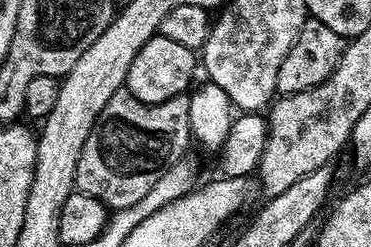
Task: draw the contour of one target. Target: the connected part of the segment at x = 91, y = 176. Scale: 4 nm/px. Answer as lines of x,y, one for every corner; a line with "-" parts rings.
121,89
106,101
106,109
102,109
94,129
90,129
90,137
86,137
86,145
82,145
75,190
102,201
109,209
134,205
170,165
189,154
188,143
192,142
187,94
161,103
143,103

